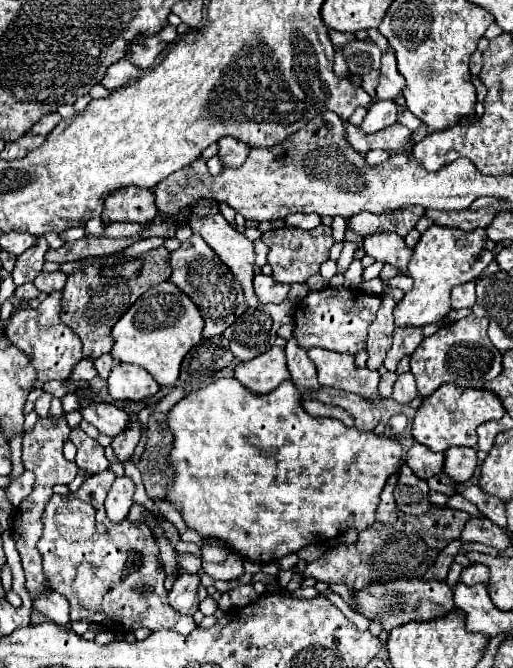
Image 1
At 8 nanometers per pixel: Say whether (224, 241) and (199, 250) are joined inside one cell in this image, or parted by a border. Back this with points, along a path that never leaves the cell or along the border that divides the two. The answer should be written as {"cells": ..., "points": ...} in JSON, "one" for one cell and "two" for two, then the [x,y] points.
{"cells":"two","points":[[193,233],[199,234],[206,241],[206,244],[214,249],[219,259],[228,265],[232,274],[242,283],[245,300],[249,307]]}

